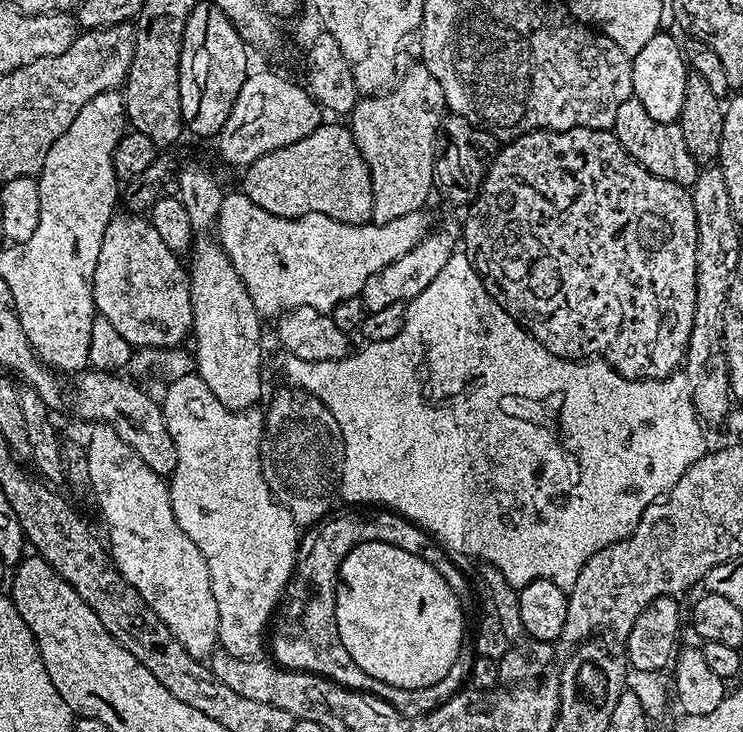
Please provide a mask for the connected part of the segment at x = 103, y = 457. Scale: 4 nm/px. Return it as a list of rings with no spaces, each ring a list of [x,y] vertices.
[[[106,422],[95,425],[96,428],[88,436],[86,449],[90,464],[91,495],[96,495],[96,504],[108,523],[108,540],[110,555],[116,563],[116,569],[138,590],[138,594],[166,622],[170,634],[184,649],[192,655],[195,660],[204,660],[211,657],[217,651],[218,637],[216,631],[220,625],[222,609],[218,602],[214,602],[214,590],[210,586],[210,570],[206,570],[206,558],[202,558],[202,550],[186,538],[182,526],[174,518],[174,510],[170,502],[170,494],[165,477],[159,476],[146,462],[142,462],[140,455]]]

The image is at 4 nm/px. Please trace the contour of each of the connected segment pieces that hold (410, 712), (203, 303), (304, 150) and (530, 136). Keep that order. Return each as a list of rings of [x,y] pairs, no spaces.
[[[364,506],[359,510],[344,511],[348,512],[342,513],[341,516],[336,516],[337,514],[329,515],[319,527],[309,527],[305,531],[308,533],[305,536],[303,533],[299,537],[296,549],[296,569],[292,572],[292,579],[288,581],[288,587],[284,589],[282,607],[279,609],[278,619],[274,624],[276,637],[273,640],[271,637],[270,640],[271,659],[281,668],[290,668],[297,672],[312,672],[316,676],[323,676],[325,680],[332,680],[336,684],[341,684],[344,688],[350,688],[357,692],[369,692],[371,696],[376,696],[379,700],[385,700],[387,704],[394,706],[394,710],[398,710],[398,714],[403,716],[425,716],[427,712],[439,708],[441,704],[445,704],[465,687],[466,681],[472,674],[473,653],[468,650],[460,651],[454,666],[450,666],[450,674],[446,674],[446,678],[434,682],[434,686],[426,686],[418,690],[406,690],[398,686],[390,686],[378,678],[370,678],[370,674],[366,674],[366,670],[362,670],[358,666],[358,662],[354,662],[354,658],[350,658],[350,654],[346,654],[346,646],[342,646],[342,638],[338,634],[336,574],[340,570],[342,558],[346,558],[346,554],[350,554],[350,550],[354,550],[354,546],[358,546],[362,542],[386,542],[390,546],[398,546],[411,552],[423,553],[424,547],[430,544],[430,537],[413,520],[407,520],[400,513],[393,512],[383,506]]]
[[[188,164],[176,176],[180,195],[178,203],[184,207],[186,222],[192,227],[196,237],[191,241],[192,264],[188,268],[190,282],[190,298],[192,299],[192,332],[196,336],[196,368],[195,375],[210,386],[214,398],[222,402],[230,410],[239,412],[241,408],[251,408],[260,396],[260,323],[262,317],[257,312],[238,270],[230,262],[226,250],[220,245],[215,235],[209,234],[215,229],[218,210],[222,206],[225,193],[216,185],[216,180],[200,164]]]
[[[321,123],[320,127],[314,130],[314,134],[306,134],[302,142],[282,146],[282,150],[274,150],[270,154],[262,154],[262,158],[243,169],[242,176],[244,196],[250,198],[254,206],[262,206],[262,210],[275,216],[305,216],[317,212],[343,224],[367,224],[372,220],[370,170],[354,142],[351,127]]]
[[[571,128],[570,130],[562,130],[561,132],[527,132],[522,134],[516,140],[507,141],[492,157],[492,163],[488,165],[488,173],[484,176],[484,181],[480,187],[480,193],[476,195],[475,200],[467,205],[466,212],[468,217],[464,220],[464,244],[463,251],[468,253],[470,262],[475,266],[476,272],[484,277],[484,285],[486,290],[499,304],[504,307],[506,314],[510,314],[521,324],[531,336],[536,339],[542,346],[546,346],[546,350],[550,350],[550,354],[560,356],[564,360],[579,360],[585,358],[599,358],[605,360],[611,368],[618,374],[622,374],[627,380],[666,380],[673,375],[672,372],[676,367],[683,365],[686,360],[688,343],[690,342],[690,334],[694,326],[694,310],[696,309],[696,277],[698,269],[696,267],[696,243],[698,242],[698,226],[694,218],[694,202],[692,201],[692,193],[689,189],[678,186],[674,182],[670,182],[666,178],[658,178],[654,174],[650,174],[650,170],[646,170],[638,162],[634,162],[634,158],[628,156],[628,152],[622,146],[622,142],[618,142],[615,132],[607,128]]]

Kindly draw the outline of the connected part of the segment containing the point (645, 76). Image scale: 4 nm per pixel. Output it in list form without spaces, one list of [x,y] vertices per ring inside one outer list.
[[[667,30],[658,31],[654,38],[650,38],[650,42],[646,42],[646,46],[642,46],[642,50],[638,50],[638,54],[632,57],[632,95],[638,102],[642,102],[650,118],[667,124],[677,123],[682,114],[682,102],[686,99],[689,75],[690,69],[688,61],[684,59],[681,41],[679,39],[676,41]]]

